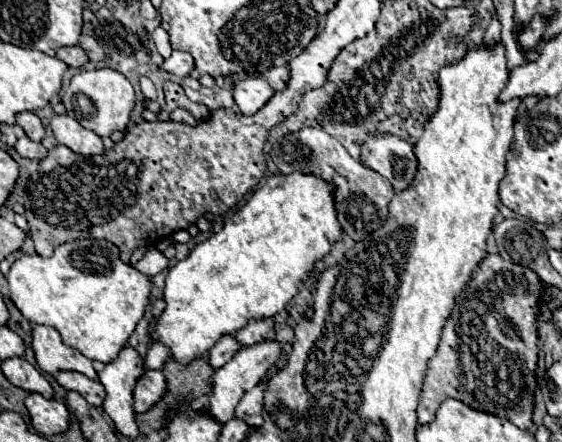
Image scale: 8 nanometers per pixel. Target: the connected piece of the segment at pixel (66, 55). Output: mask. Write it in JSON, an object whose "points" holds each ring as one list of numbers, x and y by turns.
{"points":[[69,46,69,48,59,48,57,50,57,58,63,60,67,66,71,68,81,68,89,58,87,54,79,48,79,46]]}

